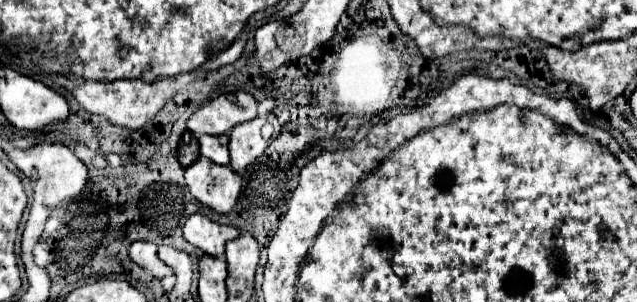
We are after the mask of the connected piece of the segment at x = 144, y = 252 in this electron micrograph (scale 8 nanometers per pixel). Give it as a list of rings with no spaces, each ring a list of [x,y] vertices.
[[[135,241],[129,249],[129,257],[141,265],[143,269],[151,271],[157,279],[163,279],[167,275],[173,275],[171,267],[167,267],[159,257],[157,257],[157,245],[147,243],[147,241]]]

